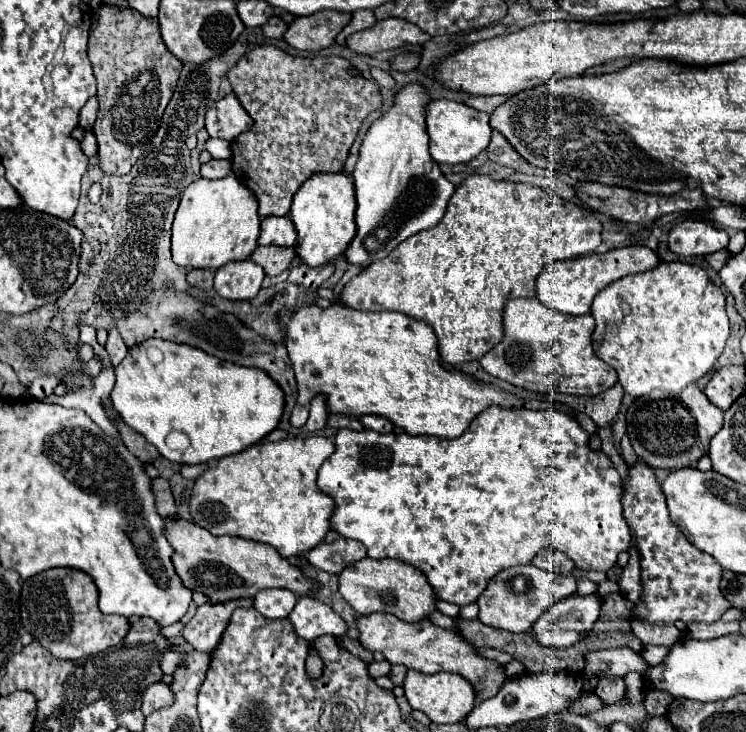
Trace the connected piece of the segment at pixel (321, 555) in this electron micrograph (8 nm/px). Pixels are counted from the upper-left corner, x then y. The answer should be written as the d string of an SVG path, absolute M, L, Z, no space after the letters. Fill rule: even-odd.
M336 539L334 543L326 545L320 543L316 549L308 553L308 561L318 569L328 573L340 573L346 565L360 561L366 557L366 547L354 539Z

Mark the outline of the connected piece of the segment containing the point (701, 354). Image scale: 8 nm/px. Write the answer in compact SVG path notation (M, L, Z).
M660 261L652 271L628 275L610 283L596 295L590 313L596 319L592 335L594 353L618 371L618 381L630 395L646 395L652 389L680 391L686 385L696 383L714 367L730 333L722 289L710 281L702 267L682 261Z

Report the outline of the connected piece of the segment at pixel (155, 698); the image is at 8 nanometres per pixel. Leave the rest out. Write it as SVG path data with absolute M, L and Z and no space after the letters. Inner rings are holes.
M152 683L142 691L142 713L150 715L152 711L158 711L160 707L166 707L172 703L172 691L166 683Z

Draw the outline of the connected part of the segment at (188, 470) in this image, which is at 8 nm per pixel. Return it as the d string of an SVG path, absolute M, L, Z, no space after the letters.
M198 463L198 465L182 465L180 473L182 473L186 479L196 479L196 477L198 477L198 475L202 475L206 469L208 469L208 463Z

